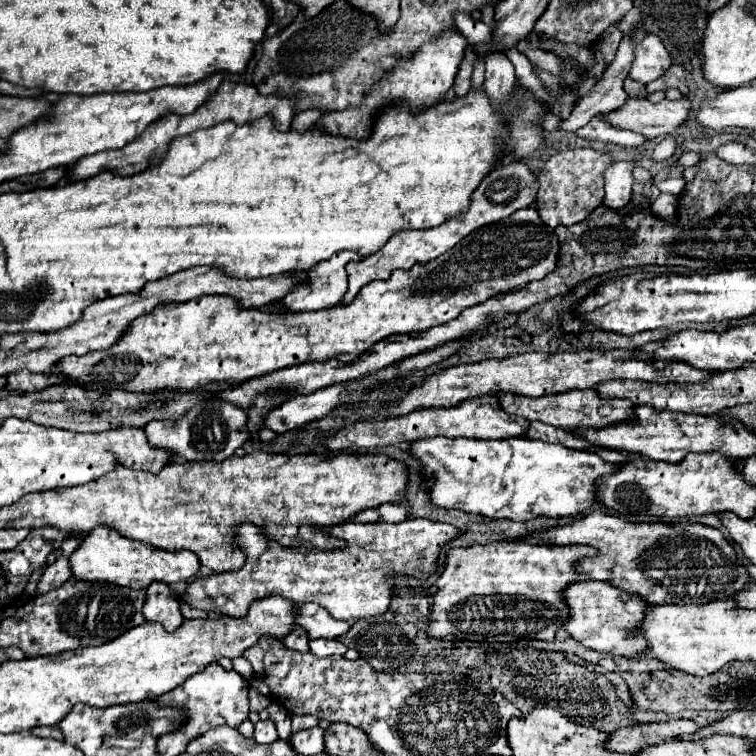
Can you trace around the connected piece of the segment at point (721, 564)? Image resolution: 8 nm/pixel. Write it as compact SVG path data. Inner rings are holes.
M595 510L569 526L551 528L541 534L549 544L585 544L597 548L599 556L581 560L581 580L601 580L615 588L637 592L649 604L707 604L727 600L751 582L723 532L703 524L633 524Z

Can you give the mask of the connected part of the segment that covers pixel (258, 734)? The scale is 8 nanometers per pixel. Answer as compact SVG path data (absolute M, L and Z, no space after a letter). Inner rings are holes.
M259 720L255 724L255 742L259 744L271 744L277 740L277 730L273 720Z

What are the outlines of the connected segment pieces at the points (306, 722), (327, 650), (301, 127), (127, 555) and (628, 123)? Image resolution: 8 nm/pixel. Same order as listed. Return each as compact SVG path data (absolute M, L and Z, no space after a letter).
M295 714L293 716L293 732L313 728L317 724L319 724L319 718L317 716L309 716L309 714Z
M311 640L309 646L311 646L311 652L315 656L321 656L321 658L323 656L333 656L333 654L343 656L347 652L347 646L341 644L339 640Z
M319 109L306 110L297 114L291 124L291 129L298 132L303 132L319 120L320 116L325 114L326 111Z
M99 526L93 532L89 532L83 544L71 554L69 562L73 568L73 576L77 576L79 580L111 582L127 588L147 588L151 582L165 582L165 584L189 582L199 572L201 566L197 554L189 550L179 550L179 552L159 550L149 544L129 540L105 526Z
M629 98L619 110L603 114L603 120L607 120L613 128L623 128L637 132L645 138L659 138L671 134L675 128L679 128L689 116L693 114L691 102L687 98L681 100L661 100L653 104L651 100L643 98Z

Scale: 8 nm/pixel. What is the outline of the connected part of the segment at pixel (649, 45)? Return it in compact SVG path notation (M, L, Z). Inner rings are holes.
M647 34L635 48L635 60L629 70L629 78L639 84L649 84L663 76L673 64L669 51L655 34Z

